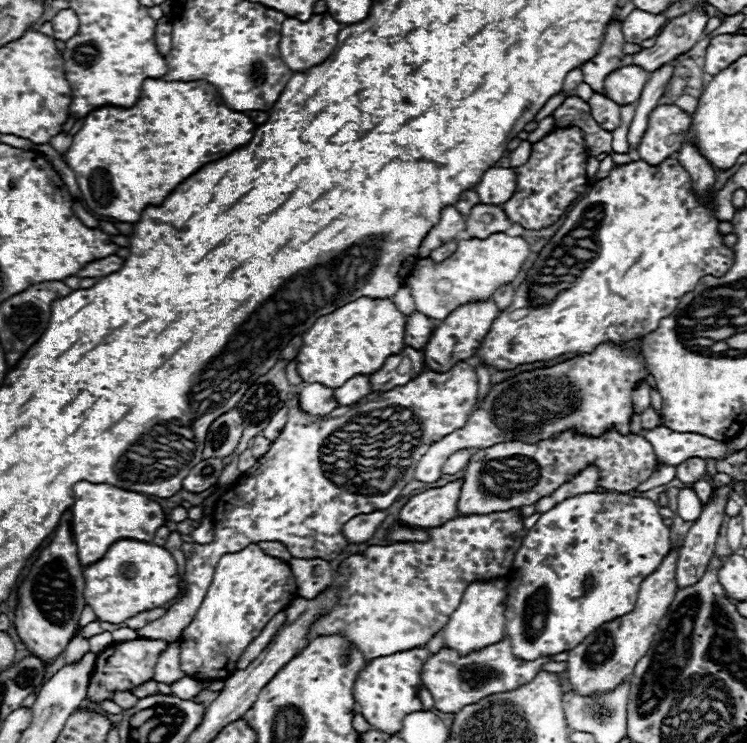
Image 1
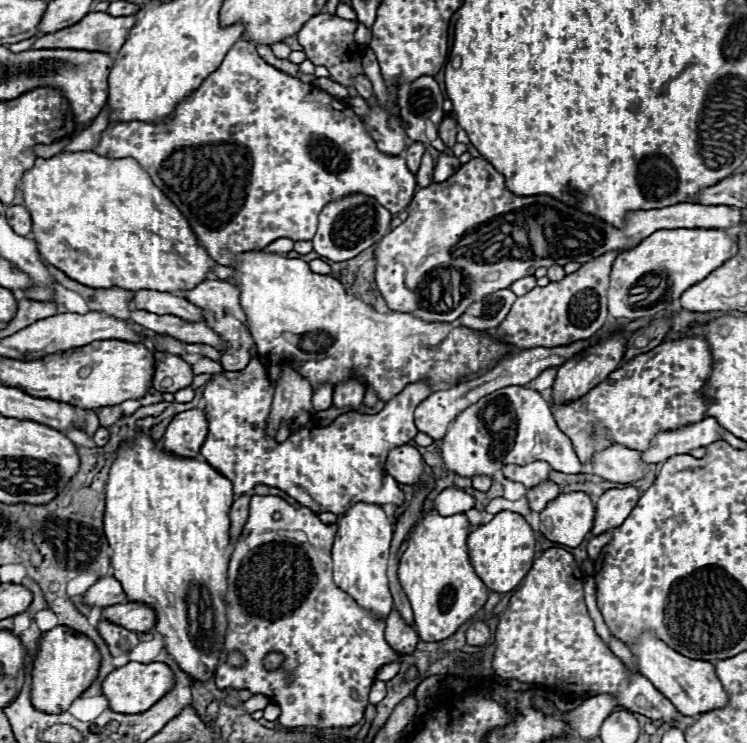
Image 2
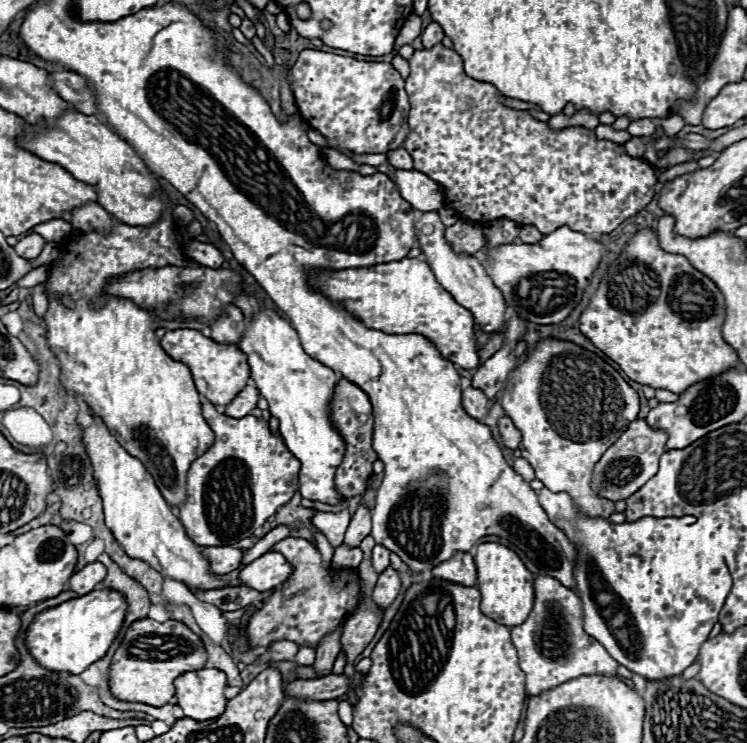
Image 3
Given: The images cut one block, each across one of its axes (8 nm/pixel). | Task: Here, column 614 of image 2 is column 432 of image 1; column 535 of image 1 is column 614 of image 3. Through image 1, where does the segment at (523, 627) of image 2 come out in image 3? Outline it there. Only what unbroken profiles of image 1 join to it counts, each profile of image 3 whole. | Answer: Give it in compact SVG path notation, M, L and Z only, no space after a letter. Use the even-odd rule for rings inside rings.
M556 578L534 580L534 608L524 624L512 628L512 644L518 650L520 668L526 672L526 694L536 696L578 676L618 676L618 662L584 632L582 602L576 592L560 586Z

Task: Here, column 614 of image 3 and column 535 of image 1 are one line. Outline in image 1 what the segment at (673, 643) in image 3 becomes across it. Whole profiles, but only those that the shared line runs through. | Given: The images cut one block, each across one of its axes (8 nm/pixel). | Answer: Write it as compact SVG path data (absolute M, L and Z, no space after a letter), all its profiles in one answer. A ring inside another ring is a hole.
M590 492L590 494L578 494L574 498L568 498L564 502L560 502L558 506L554 506L552 510L544 512L540 516L540 520L526 532L526 536L522 538L520 550L514 554L514 564L510 568L510 576L508 576L508 586L506 586L506 610L504 610L504 618L506 618L506 626L504 626L504 634L510 640L512 646L512 654L520 660L536 660L542 656L554 656L566 650L576 648L588 634L592 634L596 628L600 628L602 624L628 614L638 598L638 590L640 584L644 582L644 578L648 574L652 574L660 562L664 560L664 556L670 550L670 530L664 526L664 518L660 516L656 504L648 498L634 498L630 494L618 494L618 492Z

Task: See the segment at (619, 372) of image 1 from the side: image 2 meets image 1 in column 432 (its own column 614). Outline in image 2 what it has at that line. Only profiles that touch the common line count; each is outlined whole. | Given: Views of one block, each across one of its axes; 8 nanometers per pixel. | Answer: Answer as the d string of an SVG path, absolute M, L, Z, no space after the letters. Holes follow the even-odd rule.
M612 444L596 452L592 456L592 466L596 476L622 484L640 480L646 470L646 464L640 462L640 454L636 450L630 450L620 444Z

